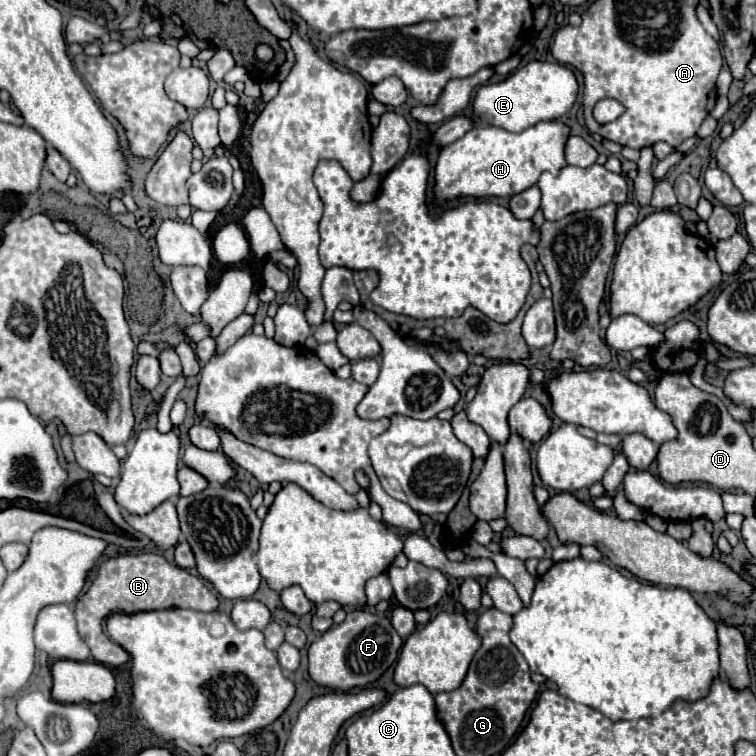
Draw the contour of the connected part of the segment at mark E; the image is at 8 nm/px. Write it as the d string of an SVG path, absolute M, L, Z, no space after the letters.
M529 62L499 82L483 84L473 98L473 114L485 124L521 132L543 120L557 120L569 112L577 98L579 86L575 74L557 62Z

